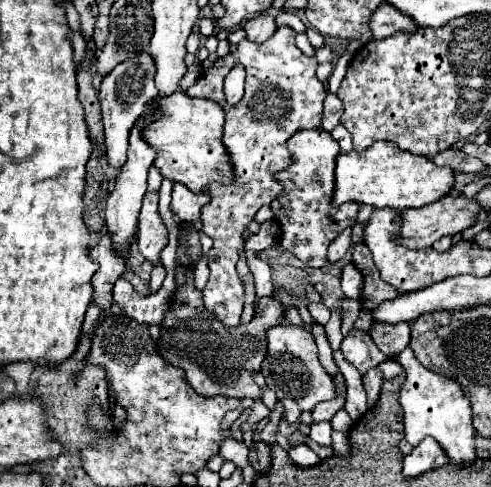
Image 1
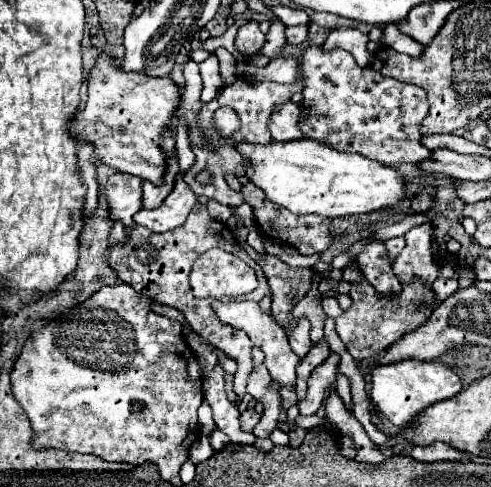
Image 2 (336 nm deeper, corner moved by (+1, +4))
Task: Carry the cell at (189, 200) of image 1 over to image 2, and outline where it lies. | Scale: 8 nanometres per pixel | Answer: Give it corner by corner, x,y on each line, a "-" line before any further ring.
177,175
175,187
167,195
167,199
155,209
137,211
133,215
133,221
155,233
165,233
165,231
171,231
171,229
183,225
195,203
197,203
197,195
189,189
189,185
183,181
183,177

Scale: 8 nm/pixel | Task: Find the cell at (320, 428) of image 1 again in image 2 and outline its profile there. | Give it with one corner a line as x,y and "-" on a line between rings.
331,353
319,367
311,371
311,377
307,379
307,395
297,403
301,415
315,415
317,409
321,407
327,389
335,383
339,367
339,355

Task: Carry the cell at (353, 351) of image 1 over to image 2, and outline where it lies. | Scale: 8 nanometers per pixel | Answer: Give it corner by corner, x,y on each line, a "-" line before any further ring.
367,279
351,283
349,297
353,299
353,303
349,309
343,311
341,317
335,319
335,331
345,343
347,351
353,355
353,359
361,361
383,353
403,335
421,327
431,317
433,309
439,305
431,285
423,283
421,279
413,279
411,283
403,283
401,287
403,289
397,295
381,295
367,283

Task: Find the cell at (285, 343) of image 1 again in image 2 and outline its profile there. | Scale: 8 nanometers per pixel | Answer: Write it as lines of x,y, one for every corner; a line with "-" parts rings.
243,299
243,301
213,301
211,307
223,325
245,331
251,337
253,345
265,353
263,363
265,363
267,371
271,373
273,381
277,381
281,385
295,385
295,367
299,365
299,359
297,359
297,355
293,355
285,331
281,331
281,327
277,327
277,323
273,321
271,315
267,315
259,309
257,301
247,301
247,299

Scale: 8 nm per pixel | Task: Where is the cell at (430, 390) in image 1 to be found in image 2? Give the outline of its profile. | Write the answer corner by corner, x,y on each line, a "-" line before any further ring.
401,359
395,363
379,365
371,373
371,389
369,397
373,405
379,409
381,415
385,415
395,427
405,429
413,417
423,411
425,407
449,399
461,391
461,379
453,371
453,367
441,363
441,361
417,361
417,359

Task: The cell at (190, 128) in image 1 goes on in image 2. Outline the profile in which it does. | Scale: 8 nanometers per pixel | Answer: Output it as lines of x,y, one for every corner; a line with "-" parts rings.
101,53
95,59
95,65
87,77
87,83
89,83
89,89
87,89
85,107
79,109
69,121
69,133
79,143
91,143
95,147
99,161
117,169
119,173
135,175
155,185
161,183
161,175
165,173
165,151
161,151
161,147
157,145
157,139
161,137
161,131
167,127
167,121
173,117
173,113
179,107
181,89
169,77
149,77
145,73
127,73
121,69
119,63
115,63
113,57
105,53

